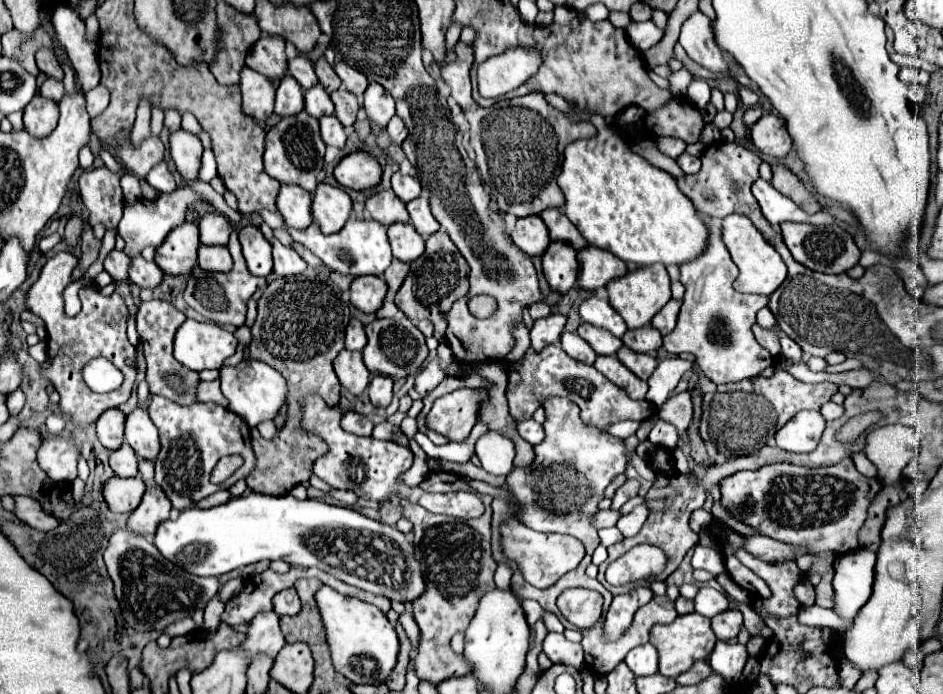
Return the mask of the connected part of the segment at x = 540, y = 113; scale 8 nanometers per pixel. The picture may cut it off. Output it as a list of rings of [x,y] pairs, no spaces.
[[[457,43],[455,47],[457,61],[445,65],[441,69],[443,81],[451,87],[451,97],[461,105],[465,119],[471,125],[471,137],[481,137],[481,145],[487,155],[487,165],[489,165],[489,175],[491,181],[489,185],[493,187],[493,193],[499,195],[499,211],[511,213],[515,217],[529,217],[529,215],[539,215],[547,207],[561,207],[563,205],[563,193],[557,187],[557,177],[561,173],[561,163],[563,163],[563,149],[575,141],[575,139],[589,139],[597,133],[597,129],[587,123],[587,125],[575,125],[573,121],[567,121],[561,111],[553,109],[541,93],[529,93],[525,97],[515,97],[515,99],[505,99],[499,103],[499,107],[489,107],[483,109],[479,107],[473,97],[471,97],[471,83],[469,83],[469,69],[473,63],[471,57],[471,47],[465,47]]]

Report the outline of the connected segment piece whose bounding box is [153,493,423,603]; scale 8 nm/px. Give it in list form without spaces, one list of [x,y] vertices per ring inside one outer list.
[[[249,493],[247,497],[233,497],[225,505],[217,505],[211,509],[189,507],[181,511],[175,521],[163,521],[157,527],[153,543],[165,559],[179,565],[187,573],[201,577],[219,577],[237,567],[245,567],[263,559],[285,559],[295,567],[319,567],[321,571],[335,575],[339,581],[351,583],[363,591],[371,591],[375,595],[383,595],[401,603],[411,603],[415,597],[419,597],[419,593],[423,593],[423,577],[419,573],[419,563],[413,557],[413,543],[401,531],[385,523],[373,521],[353,509],[327,505],[311,499],[297,501],[291,495],[267,497],[261,493]]]

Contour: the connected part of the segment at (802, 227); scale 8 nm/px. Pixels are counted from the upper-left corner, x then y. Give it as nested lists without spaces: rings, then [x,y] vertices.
[[[783,223],[781,233],[785,245],[789,247],[795,261],[805,265],[811,271],[819,273],[845,273],[853,265],[859,263],[861,251],[857,249],[853,237],[837,225],[807,225],[807,223]]]

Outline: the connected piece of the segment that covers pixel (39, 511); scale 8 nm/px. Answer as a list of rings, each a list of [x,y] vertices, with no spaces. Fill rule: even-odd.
[[[15,497],[15,515],[37,531],[53,531],[59,525],[59,519],[47,513],[33,497]]]

